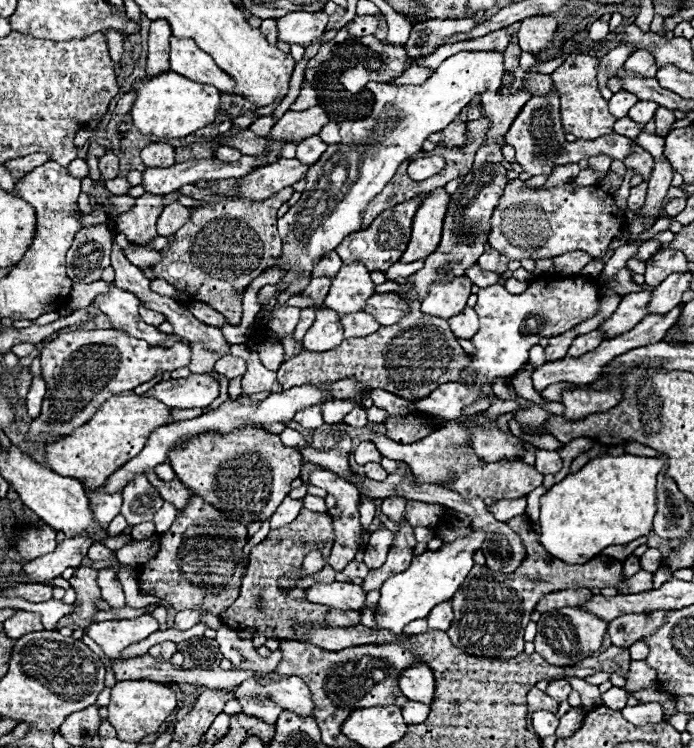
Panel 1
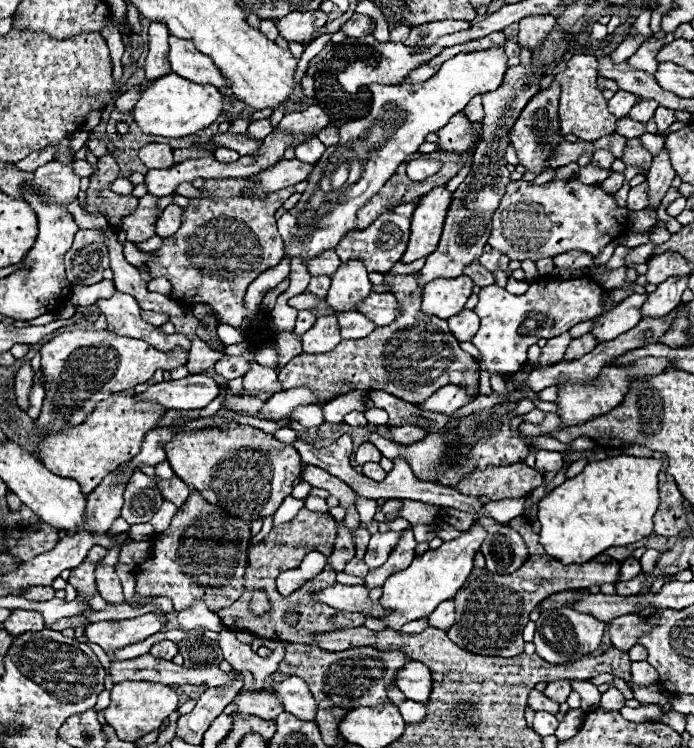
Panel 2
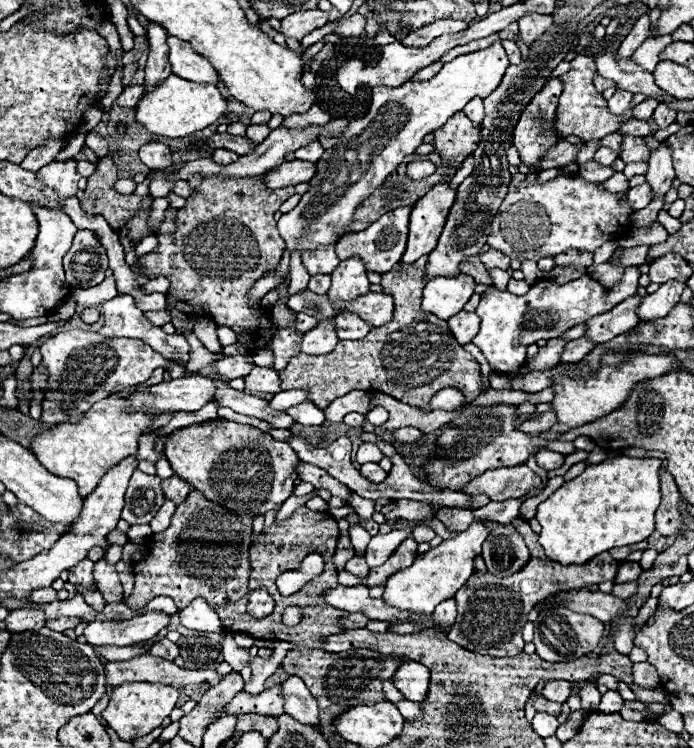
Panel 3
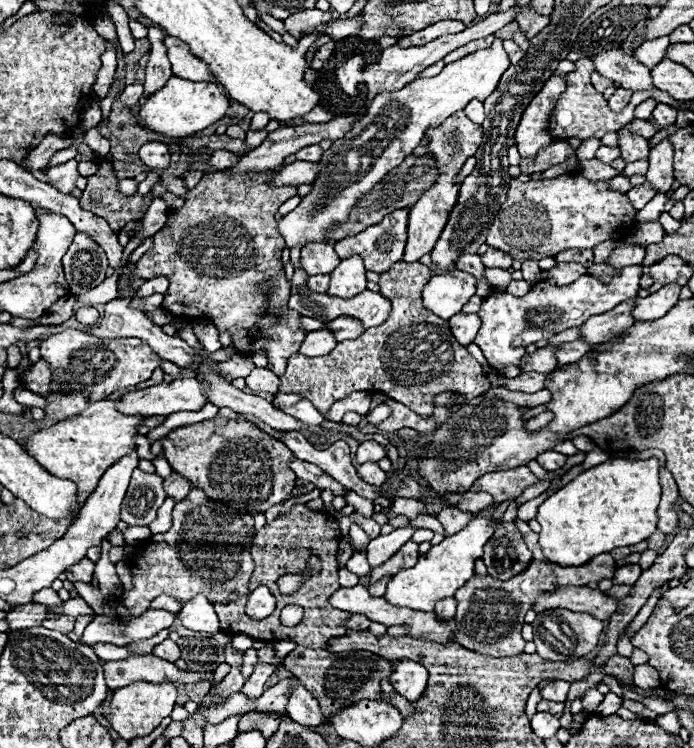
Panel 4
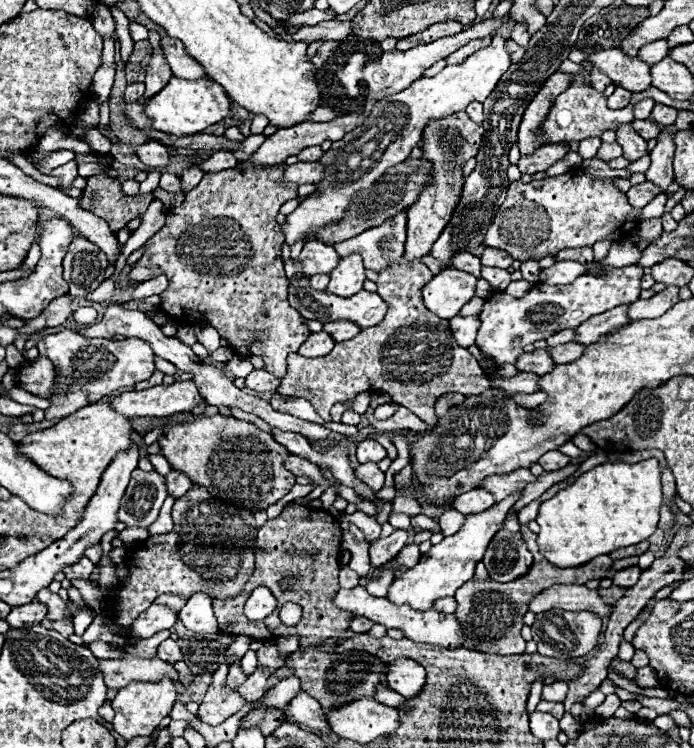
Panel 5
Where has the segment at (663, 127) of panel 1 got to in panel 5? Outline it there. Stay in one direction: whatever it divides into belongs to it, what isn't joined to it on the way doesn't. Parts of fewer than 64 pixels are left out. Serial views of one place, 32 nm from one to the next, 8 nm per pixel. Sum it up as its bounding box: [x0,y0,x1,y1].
[650,104,678,126]

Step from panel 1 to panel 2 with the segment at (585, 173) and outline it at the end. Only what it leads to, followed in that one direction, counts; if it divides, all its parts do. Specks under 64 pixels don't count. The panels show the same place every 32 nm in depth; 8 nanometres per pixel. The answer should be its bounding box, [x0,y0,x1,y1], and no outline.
[578,162,612,184]

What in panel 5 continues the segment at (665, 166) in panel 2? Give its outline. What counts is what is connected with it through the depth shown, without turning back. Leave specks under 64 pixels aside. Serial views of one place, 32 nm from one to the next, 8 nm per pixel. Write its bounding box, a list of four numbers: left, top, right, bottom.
[646,126,676,190]

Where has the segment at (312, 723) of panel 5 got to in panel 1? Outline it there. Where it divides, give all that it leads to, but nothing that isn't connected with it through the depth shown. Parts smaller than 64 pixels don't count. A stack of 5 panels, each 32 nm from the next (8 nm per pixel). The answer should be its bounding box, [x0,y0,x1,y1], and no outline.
[236,676,314,716]

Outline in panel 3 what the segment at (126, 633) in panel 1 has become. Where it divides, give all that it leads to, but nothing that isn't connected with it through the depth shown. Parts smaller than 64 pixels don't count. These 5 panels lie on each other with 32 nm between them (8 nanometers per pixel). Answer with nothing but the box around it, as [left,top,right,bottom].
[84,612,170,646]

